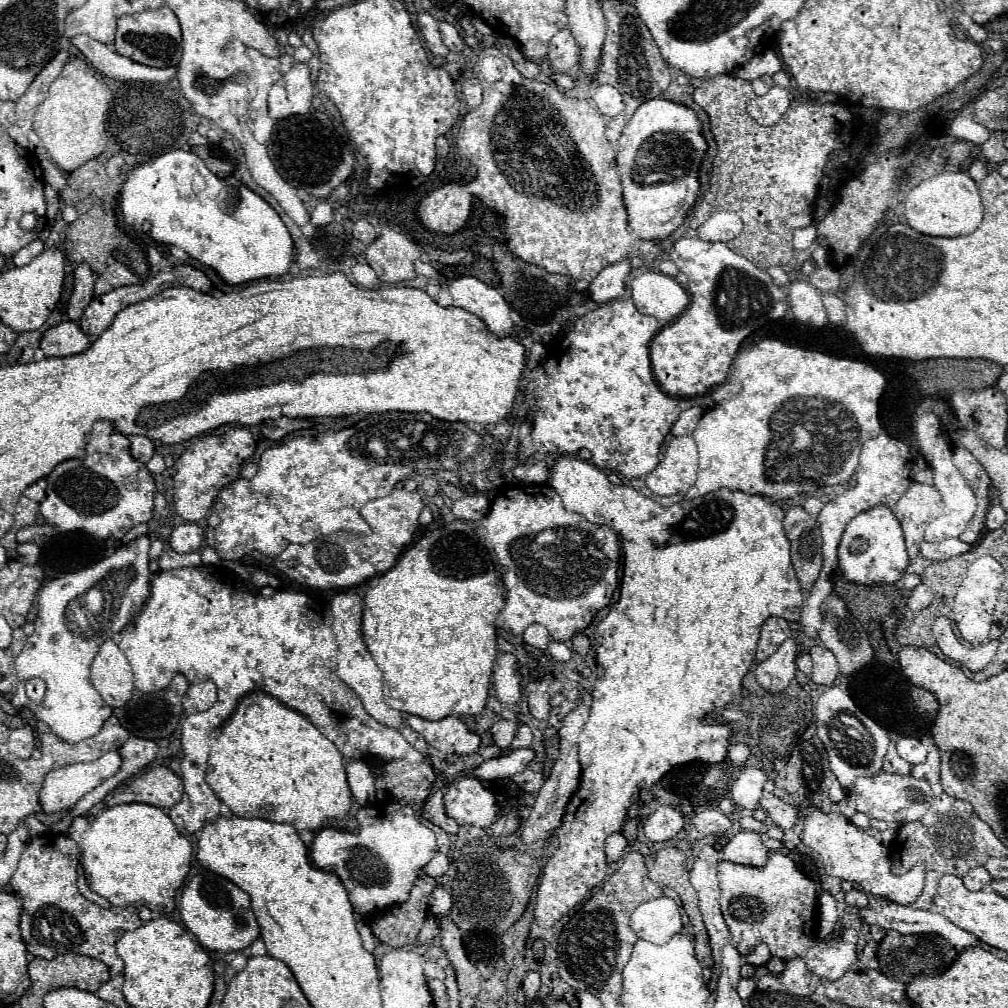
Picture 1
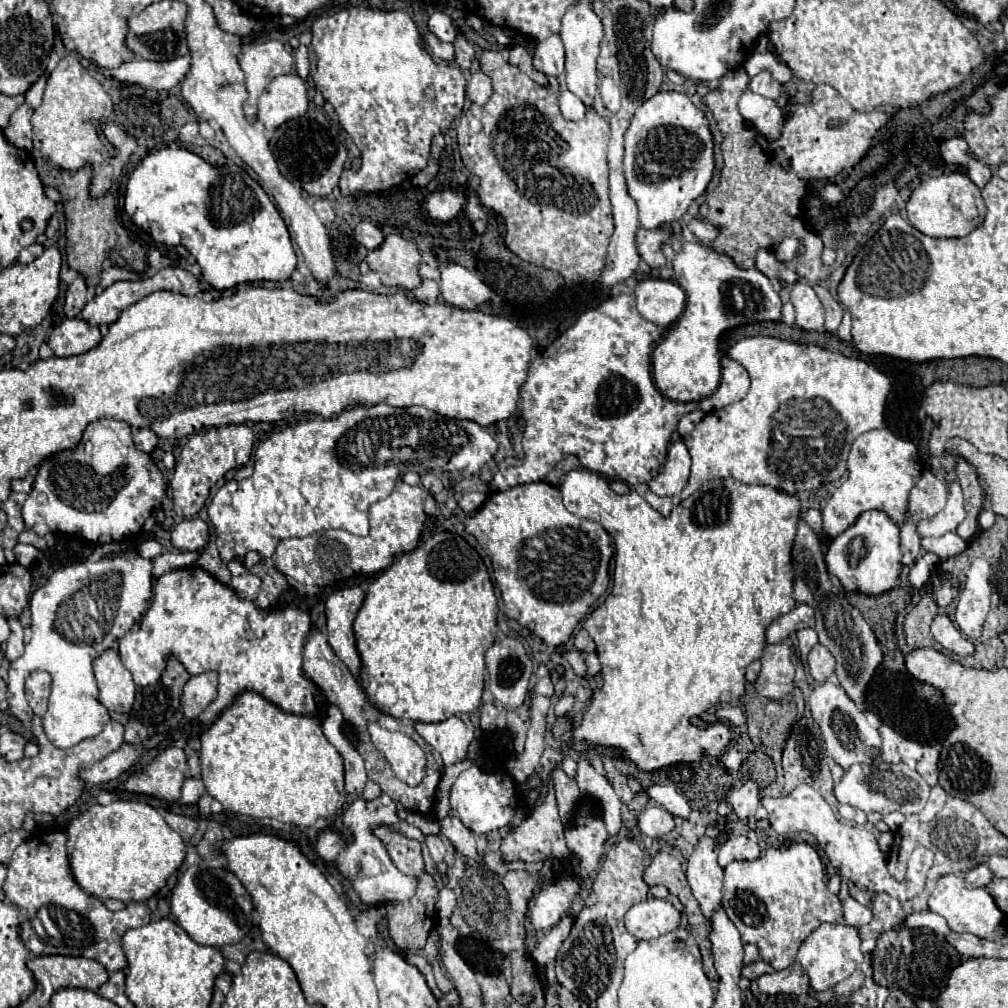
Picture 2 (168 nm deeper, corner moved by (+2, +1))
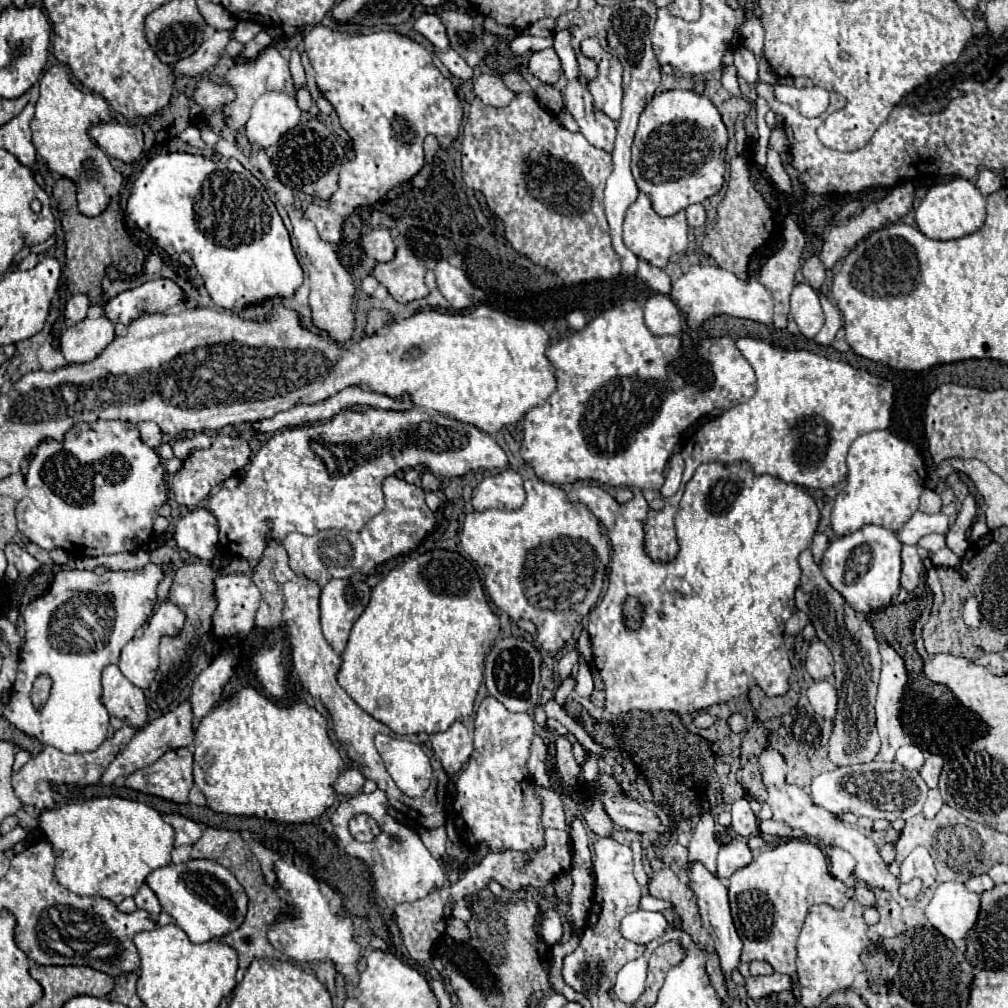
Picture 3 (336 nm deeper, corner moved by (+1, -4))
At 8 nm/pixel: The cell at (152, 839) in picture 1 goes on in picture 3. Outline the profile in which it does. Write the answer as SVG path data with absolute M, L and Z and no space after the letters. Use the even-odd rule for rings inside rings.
M94 798L80 804L66 804L62 808L44 810L40 816L40 828L52 842L56 854L56 878L58 882L78 896L100 896L114 904L120 904L128 896L136 896L148 874L156 868L170 866L170 854L174 844L172 826L144 802L124 798Z

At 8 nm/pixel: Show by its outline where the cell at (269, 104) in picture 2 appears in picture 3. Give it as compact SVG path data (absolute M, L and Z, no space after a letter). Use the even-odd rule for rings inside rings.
M266 92L252 108L250 120L246 122L246 136L252 144L268 148L278 138L298 126L302 110L298 108L296 96L286 92Z

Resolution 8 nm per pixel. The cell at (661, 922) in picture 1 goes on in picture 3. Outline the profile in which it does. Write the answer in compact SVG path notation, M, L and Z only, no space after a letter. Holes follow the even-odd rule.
M636 910L622 920L622 936L636 944L648 944L660 938L666 932L666 928L668 920L664 918L662 912Z

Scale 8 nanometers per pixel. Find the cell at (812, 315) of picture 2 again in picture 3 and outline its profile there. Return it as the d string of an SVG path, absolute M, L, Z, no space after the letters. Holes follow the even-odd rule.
M798 284L790 296L790 314L806 338L814 338L824 326L824 312L818 294L810 284Z

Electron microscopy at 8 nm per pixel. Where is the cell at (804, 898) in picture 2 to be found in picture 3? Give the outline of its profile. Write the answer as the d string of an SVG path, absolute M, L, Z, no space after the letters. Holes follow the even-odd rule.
M790 840L790 842L784 842L772 850L764 850L748 866L736 870L728 882L732 918L736 924L736 932L744 942L742 962L764 960L774 968L774 972L790 974L797 984L797 968L794 966L797 958L796 940L798 940L808 910L814 904L828 904L834 910L840 910L844 906L844 892L846 892L844 882L836 880L828 872L828 858L822 854L822 850L816 844L812 844L808 840Z

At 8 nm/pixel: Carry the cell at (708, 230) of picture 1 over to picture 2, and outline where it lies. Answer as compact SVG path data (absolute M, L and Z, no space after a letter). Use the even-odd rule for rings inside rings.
M691 219L689 221L689 229L695 233L695 237L701 241L701 243L705 243L705 245L709 245L715 237L717 237L717 229L709 223L709 221L703 221L703 219Z

